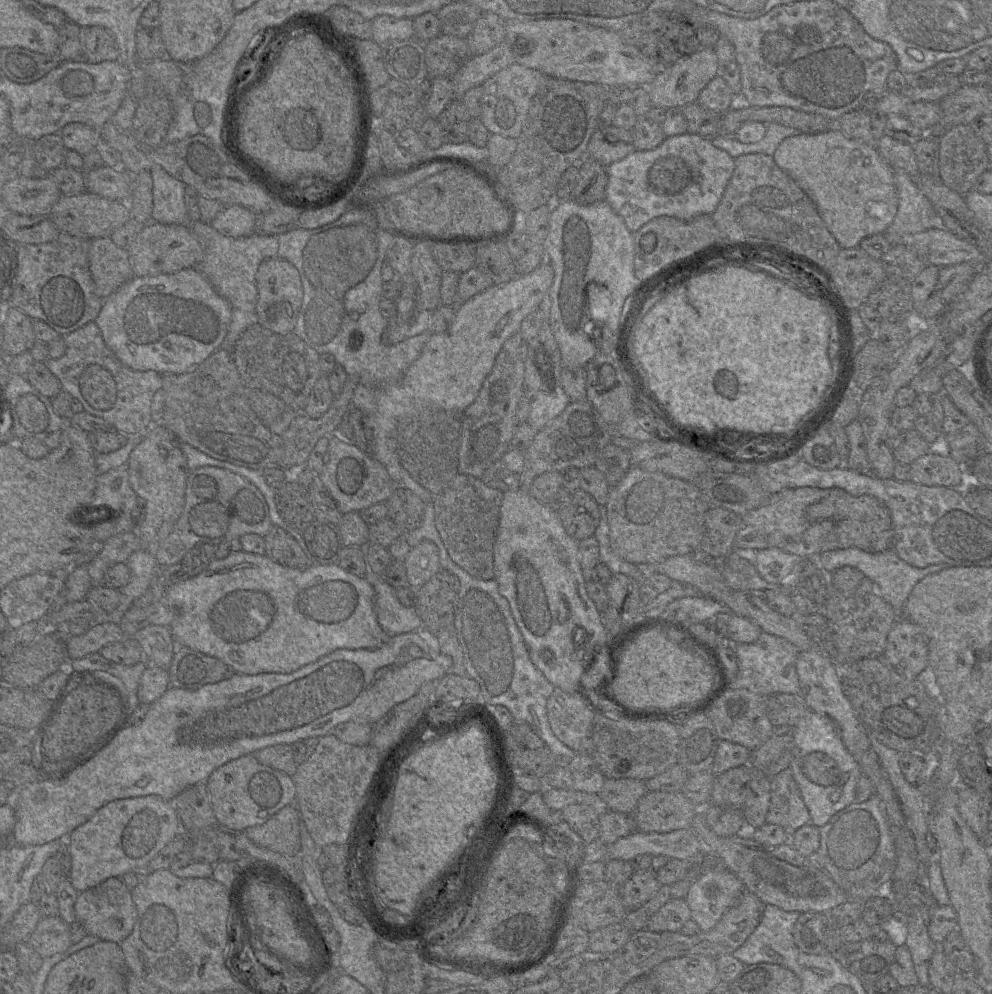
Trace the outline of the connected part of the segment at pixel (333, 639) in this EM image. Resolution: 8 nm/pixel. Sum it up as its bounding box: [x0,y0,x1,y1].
[162,550,387,675]

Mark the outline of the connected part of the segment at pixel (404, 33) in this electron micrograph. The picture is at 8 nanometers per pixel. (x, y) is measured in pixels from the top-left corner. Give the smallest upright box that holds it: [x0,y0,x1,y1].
[371,16,414,45]

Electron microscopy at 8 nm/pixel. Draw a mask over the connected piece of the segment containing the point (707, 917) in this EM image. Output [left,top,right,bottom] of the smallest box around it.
[685,866,745,932]

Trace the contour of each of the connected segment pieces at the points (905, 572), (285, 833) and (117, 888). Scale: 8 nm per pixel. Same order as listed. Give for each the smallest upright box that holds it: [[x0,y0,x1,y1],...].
[[817,547,952,612],[243,804,300,856],[75,878,137,944]]

